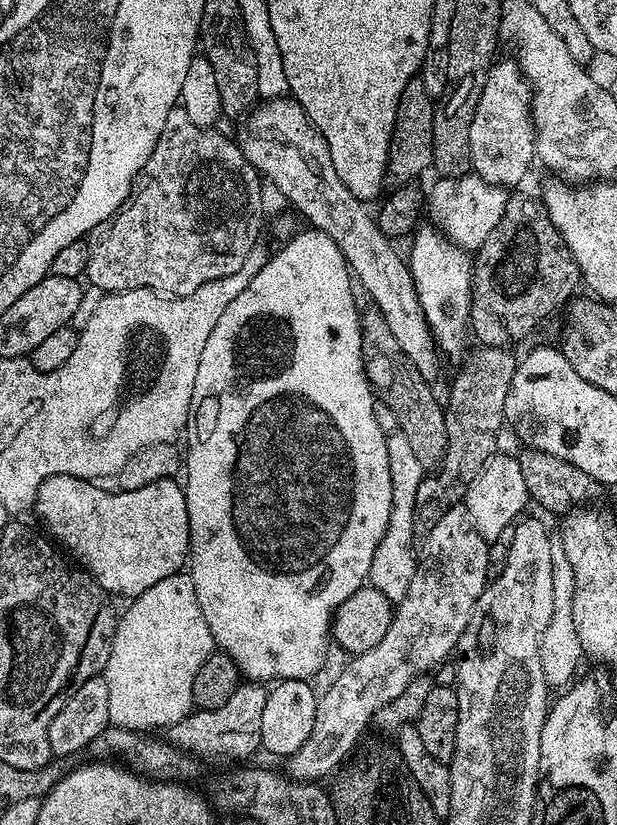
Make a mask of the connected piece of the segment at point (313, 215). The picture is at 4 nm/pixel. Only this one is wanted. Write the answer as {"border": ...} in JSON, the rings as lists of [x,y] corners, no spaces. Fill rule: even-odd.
{"border":[[[291,98],[257,103],[242,127],[238,143],[250,166],[254,166],[267,183],[278,186],[289,205],[296,207],[311,227],[334,238],[334,246],[342,250],[359,287],[361,284],[368,291],[369,298],[376,303],[373,304],[375,311],[386,318],[386,326],[390,326],[398,346],[402,346],[402,354],[410,358],[424,380],[435,381],[442,356],[422,314],[411,267],[404,265],[403,258],[392,249],[393,241],[384,236],[377,221],[371,215],[368,217],[365,201],[342,186],[342,178],[338,178],[338,170],[334,170],[334,162],[330,162],[326,138],[313,126],[300,103]]]}

